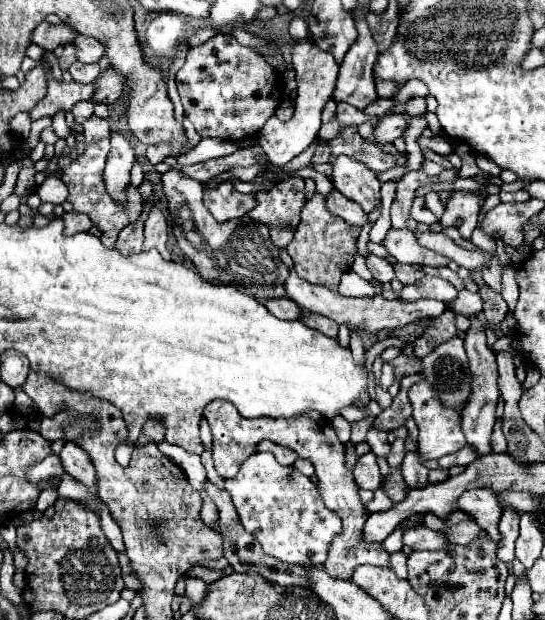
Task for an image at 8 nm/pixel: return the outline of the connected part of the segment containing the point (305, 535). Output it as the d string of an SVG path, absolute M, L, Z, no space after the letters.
M254 453L254 455L250 455L242 463L238 475L226 481L226 491L230 493L230 497L234 501L234 507L238 511L238 517L240 517L244 529L260 541L264 553L276 557L282 563L322 565L328 557L328 549L330 549L334 537L342 531L340 517L324 505L316 483L312 483L306 475L302 475L294 467L280 465L274 459L272 453Z

